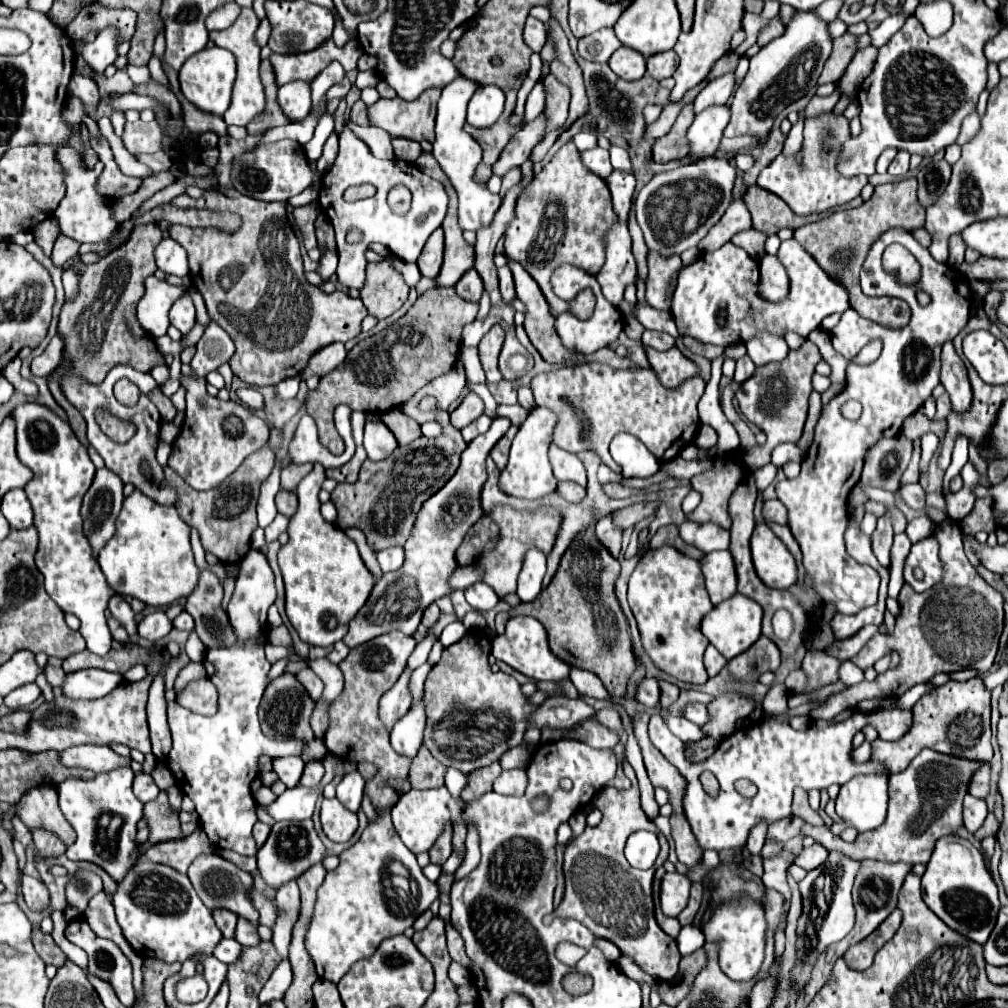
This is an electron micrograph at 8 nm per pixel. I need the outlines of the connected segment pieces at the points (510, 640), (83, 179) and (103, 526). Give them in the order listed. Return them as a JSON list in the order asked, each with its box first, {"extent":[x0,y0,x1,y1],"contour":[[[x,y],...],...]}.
[{"extent":[492,617,570,683],"contour":[[[512,617],[506,623],[504,635],[498,635],[492,639],[492,655],[534,681],[562,683],[564,679],[570,677],[570,667],[550,651],[548,639],[546,639],[546,629],[534,617]]]},{"extent":[54,147,116,243],"contour":[[[68,147],[60,149],[58,153],[58,161],[66,167],[66,197],[60,201],[58,209],[54,211],[54,217],[58,219],[58,225],[62,229],[62,235],[68,235],[80,243],[92,243],[92,241],[102,241],[108,239],[112,235],[112,231],[116,229],[116,221],[112,219],[112,207],[104,203],[104,197],[96,193],[96,179],[98,179],[98,171],[96,169],[82,169],[80,161],[76,157],[76,153]]]},{"extent":[82,469,122,557],"contour":[[[98,469],[92,487],[82,501],[84,535],[92,547],[92,555],[98,557],[102,545],[114,535],[116,517],[122,509],[122,481],[110,473],[110,469]]]}]

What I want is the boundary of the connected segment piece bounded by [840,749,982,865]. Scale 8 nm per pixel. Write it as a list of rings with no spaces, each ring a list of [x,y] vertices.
[[[924,749],[920,755],[916,755],[912,759],[912,763],[896,773],[890,775],[890,801],[888,801],[888,813],[886,813],[886,821],[884,825],[868,831],[868,833],[860,833],[856,837],[854,843],[844,843],[846,849],[840,849],[842,853],[846,853],[852,859],[876,859],[876,861],[904,861],[904,863],[928,863],[930,855],[934,851],[934,843],[948,835],[954,833],[960,825],[962,825],[962,799],[968,791],[968,781],[974,773],[974,769],[978,769],[982,763],[976,761],[968,761],[968,759],[958,759],[958,757],[950,757],[950,755],[940,755],[932,749]]]

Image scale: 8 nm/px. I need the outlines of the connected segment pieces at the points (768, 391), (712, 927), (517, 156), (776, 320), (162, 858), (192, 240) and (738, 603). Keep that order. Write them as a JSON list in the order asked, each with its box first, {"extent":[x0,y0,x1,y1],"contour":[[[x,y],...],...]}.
[{"extent":[736,341,822,471],"contour":[[[804,341],[804,345],[798,351],[790,351],[784,361],[758,367],[756,373],[746,383],[742,383],[740,389],[736,391],[740,411],[748,417],[748,421],[758,425],[766,435],[764,445],[744,449],[742,461],[744,465],[748,465],[750,471],[756,471],[768,465],[770,463],[768,457],[772,455],[772,449],[776,445],[786,443],[786,441],[796,443],[802,437],[802,429],[804,429],[804,421],[808,413],[808,397],[812,393],[812,375],[820,359],[822,355],[818,347],[810,341]]]},{"extent":[704,896,764,981],"contour":[[[742,896],[737,901],[719,905],[712,915],[712,921],[704,927],[706,941],[720,943],[720,967],[734,981],[752,979],[764,959],[764,907],[750,897]]]},{"extent":[492,115,546,175],"contour":[[[540,115],[530,125],[522,127],[508,141],[508,145],[504,147],[504,153],[500,153],[500,159],[496,161],[496,165],[492,165],[494,175],[506,175],[512,167],[520,167],[528,159],[528,153],[532,151],[532,147],[540,141],[540,137],[544,133],[544,125],[546,125],[546,119],[544,119],[544,115]]]},{"extent":[670,239,850,347],"contour":[[[794,239],[782,241],[777,257],[790,279],[788,297],[778,301],[778,307],[764,307],[766,301],[758,297],[760,265],[744,249],[732,243],[726,243],[712,253],[702,253],[692,265],[684,267],[680,271],[670,307],[680,335],[688,335],[718,347],[746,343],[762,331],[774,333],[778,337],[794,331],[802,337],[808,337],[810,331],[820,327],[824,317],[832,313],[844,313],[850,307],[846,289],[832,281]]]},{"extent":[144,829,214,873],"contour":[[[196,829],[186,839],[152,845],[144,855],[152,863],[162,863],[162,865],[168,865],[168,867],[176,869],[178,873],[186,873],[190,863],[198,855],[206,855],[206,853],[212,853],[212,851],[214,851],[214,847],[212,845],[208,847],[206,833],[202,829]]]},{"extent":[168,183,368,385],"contour":[[[214,183],[212,187],[204,189],[200,199],[178,195],[172,203],[176,207],[234,211],[242,217],[242,227],[236,233],[222,233],[214,227],[192,229],[184,225],[172,225],[168,231],[170,237],[178,241],[188,253],[190,281],[202,293],[210,319],[214,319],[236,343],[236,353],[228,361],[236,377],[240,377],[248,385],[276,385],[282,379],[300,375],[310,355],[314,355],[324,345],[330,345],[334,341],[346,343],[360,333],[360,323],[368,315],[368,309],[360,299],[354,299],[344,291],[324,293],[306,281],[300,243],[286,217],[286,201],[258,201],[238,193],[236,189]]]},{"extent":[702,593,762,659],"contour":[[[736,593],[734,597],[718,603],[704,619],[702,619],[702,633],[706,639],[726,657],[732,659],[740,653],[744,653],[758,637],[760,637],[760,621],[762,621],[762,609],[756,601]]]}]

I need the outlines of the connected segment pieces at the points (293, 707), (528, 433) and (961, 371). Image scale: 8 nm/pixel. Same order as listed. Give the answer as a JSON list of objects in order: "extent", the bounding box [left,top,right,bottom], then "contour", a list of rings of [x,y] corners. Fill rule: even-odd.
[{"extent":[260,673,328,763],"contour":[[[282,673],[264,691],[264,697],[262,697],[262,703],[260,703],[262,733],[266,737],[276,739],[276,741],[280,741],[280,739],[304,739],[304,741],[308,741],[308,749],[304,749],[304,753],[300,755],[302,761],[310,763],[312,759],[322,759],[324,755],[328,755],[328,749],[326,749],[324,741],[316,739],[314,733],[312,733],[312,729],[310,729],[312,709],[314,709],[314,703],[308,697],[306,689],[298,683],[298,679],[294,675],[290,675],[290,673]]]},{"extent":[500,407,558,499],"contour":[[[534,407],[526,417],[526,421],[520,425],[510,449],[508,467],[500,475],[500,489],[506,495],[518,497],[518,499],[542,499],[548,493],[556,491],[558,481],[548,461],[548,447],[552,445],[554,427],[556,427],[556,415],[544,407]]]},{"extent":[940,343,972,411],"contour":[[[944,343],[942,347],[942,373],[940,383],[952,399],[954,411],[966,411],[972,403],[972,389],[966,375],[966,367],[962,359],[956,355],[952,343]]]}]

